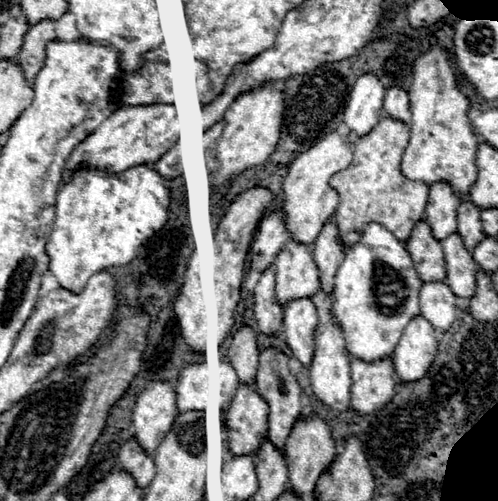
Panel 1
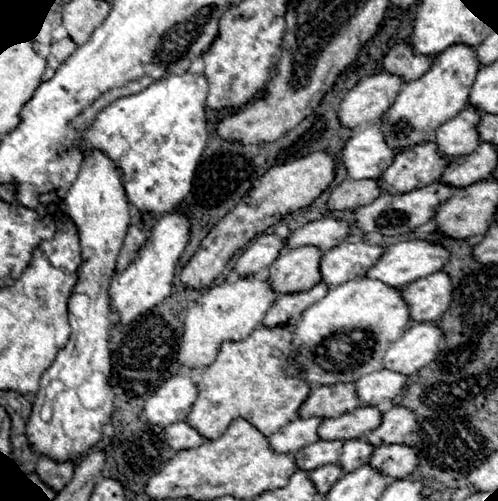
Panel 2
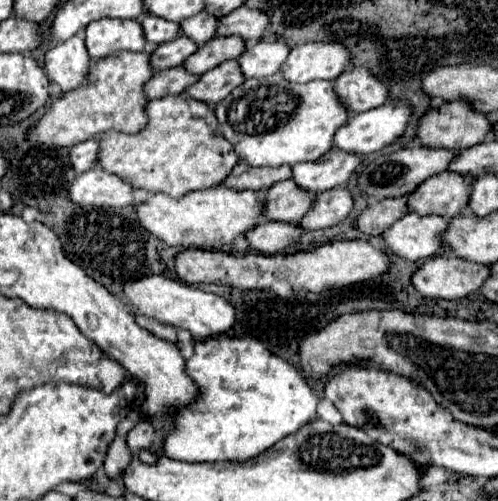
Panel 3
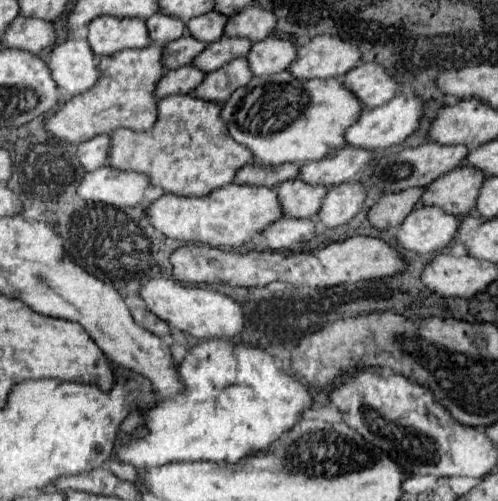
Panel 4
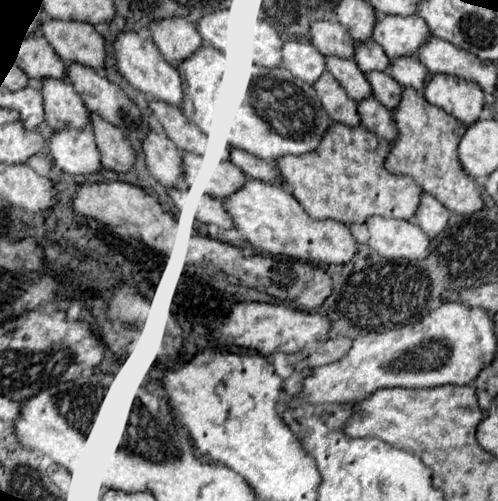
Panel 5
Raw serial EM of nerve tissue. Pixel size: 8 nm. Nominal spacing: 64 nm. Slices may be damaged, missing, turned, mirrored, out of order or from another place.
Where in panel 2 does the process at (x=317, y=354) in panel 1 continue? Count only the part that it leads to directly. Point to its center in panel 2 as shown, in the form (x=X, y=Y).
(x=401, y=262)

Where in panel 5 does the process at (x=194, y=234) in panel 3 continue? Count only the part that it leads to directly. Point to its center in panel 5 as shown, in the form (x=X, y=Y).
(x=267, y=214)

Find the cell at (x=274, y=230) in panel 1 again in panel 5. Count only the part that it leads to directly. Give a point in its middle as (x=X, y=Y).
(x=208, y=209)

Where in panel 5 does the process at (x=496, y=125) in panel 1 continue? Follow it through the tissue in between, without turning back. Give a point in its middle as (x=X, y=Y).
(x=484, y=147)

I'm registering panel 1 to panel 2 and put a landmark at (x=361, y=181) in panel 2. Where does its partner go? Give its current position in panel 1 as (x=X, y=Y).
(x=236, y=381)

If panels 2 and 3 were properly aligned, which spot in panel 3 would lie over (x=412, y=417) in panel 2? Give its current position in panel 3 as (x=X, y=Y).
(x=258, y=17)

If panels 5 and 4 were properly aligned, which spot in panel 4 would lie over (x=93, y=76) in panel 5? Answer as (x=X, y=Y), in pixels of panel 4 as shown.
(x=451, y=146)

